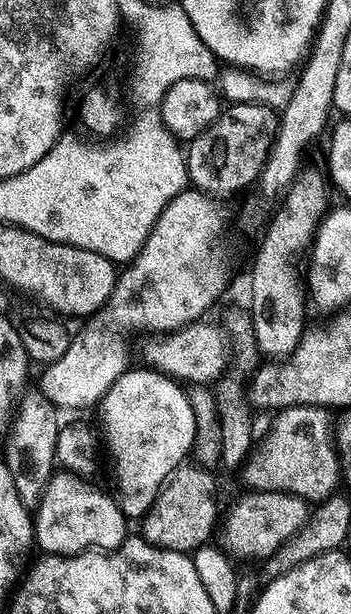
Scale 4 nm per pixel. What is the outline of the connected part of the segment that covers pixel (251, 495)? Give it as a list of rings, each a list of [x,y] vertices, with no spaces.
[[[249,490],[246,493],[246,496],[239,497],[226,512],[224,509],[223,519],[219,524],[219,544],[230,557],[238,561],[249,560],[254,556],[257,562],[264,562],[291,534],[308,522],[311,508],[301,497],[291,496],[287,492]]]

